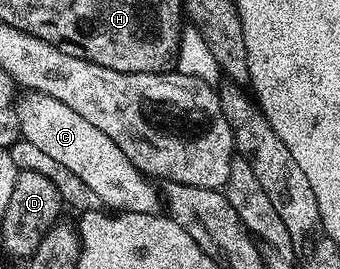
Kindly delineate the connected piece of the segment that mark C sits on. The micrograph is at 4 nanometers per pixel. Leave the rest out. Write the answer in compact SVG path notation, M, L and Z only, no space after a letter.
M38 91L22 94L17 103L17 116L21 126L21 138L31 141L42 153L48 153L51 161L59 161L59 165L67 165L75 177L79 177L95 192L95 197L106 208L114 212L130 211L131 213L160 212L163 199L152 182L131 161L127 161L127 153L107 137L107 133L99 133L91 121L83 121L75 109L67 109L63 101L55 101L55 97L47 97Z

